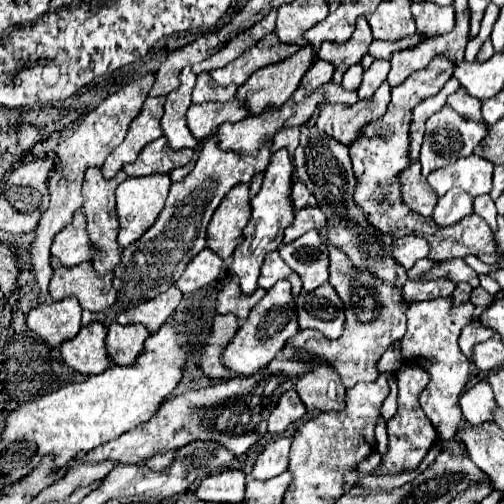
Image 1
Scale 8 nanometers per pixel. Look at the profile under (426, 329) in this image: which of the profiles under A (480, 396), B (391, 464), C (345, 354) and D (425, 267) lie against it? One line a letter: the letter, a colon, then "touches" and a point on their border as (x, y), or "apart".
A: touches (461, 407)
B: touches (421, 393)
C: touches (406, 322)
D: touches (429, 299)

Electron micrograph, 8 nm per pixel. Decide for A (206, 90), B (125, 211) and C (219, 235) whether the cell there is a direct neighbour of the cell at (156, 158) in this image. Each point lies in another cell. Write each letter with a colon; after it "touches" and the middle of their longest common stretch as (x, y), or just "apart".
A: apart
B: touches (148, 174)
C: apart

